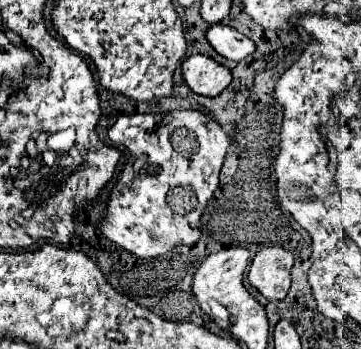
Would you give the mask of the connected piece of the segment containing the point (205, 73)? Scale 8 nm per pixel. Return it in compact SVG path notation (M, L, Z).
M207 55L187 57L181 69L189 89L205 97L217 97L231 83L231 71Z

